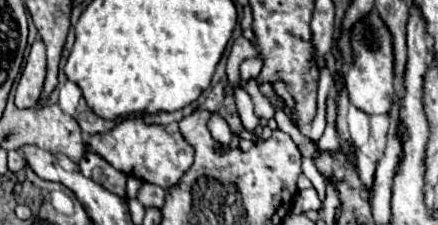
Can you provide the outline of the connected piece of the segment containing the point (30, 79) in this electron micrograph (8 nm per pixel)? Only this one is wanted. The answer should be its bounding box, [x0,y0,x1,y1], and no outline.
[16,40,46,108]

